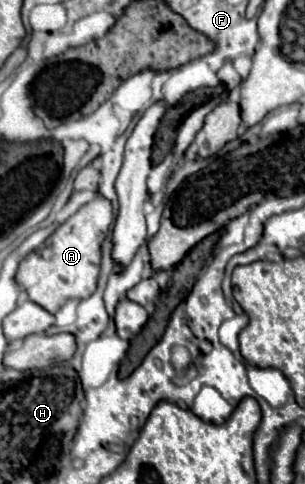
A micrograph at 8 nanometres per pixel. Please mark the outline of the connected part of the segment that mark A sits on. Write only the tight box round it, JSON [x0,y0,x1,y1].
[16,197,112,313]

